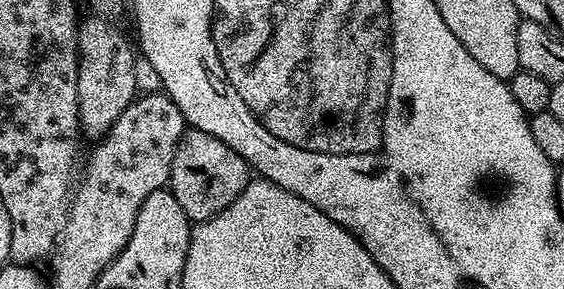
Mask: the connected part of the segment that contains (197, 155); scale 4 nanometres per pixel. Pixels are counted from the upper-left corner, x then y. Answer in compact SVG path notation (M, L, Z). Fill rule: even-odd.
M190 130L174 149L168 191L184 206L184 214L191 222L201 222L232 206L251 179L250 165L232 146L220 142L220 138L212 138L212 134Z

